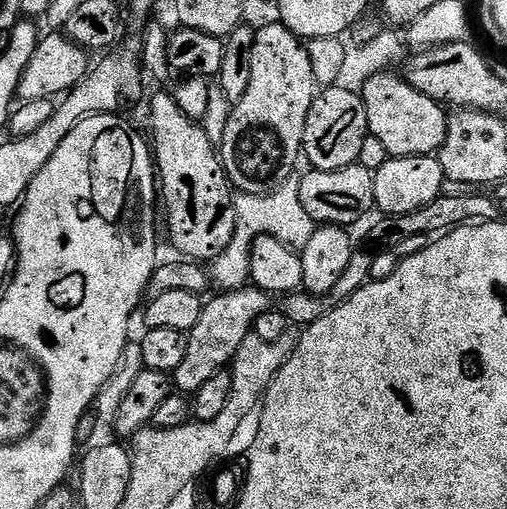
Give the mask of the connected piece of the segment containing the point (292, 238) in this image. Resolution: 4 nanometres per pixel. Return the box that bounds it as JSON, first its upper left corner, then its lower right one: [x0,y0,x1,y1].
[211,187,315,291]

